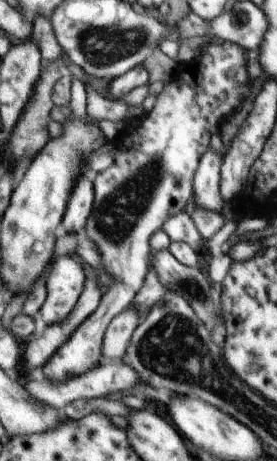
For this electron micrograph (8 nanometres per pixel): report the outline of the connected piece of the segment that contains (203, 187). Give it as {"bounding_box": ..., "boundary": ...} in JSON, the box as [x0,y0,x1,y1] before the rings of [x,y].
{"bounding_box":[193,147,224,216],"boundary":[[[208,147],[201,154],[199,159],[199,167],[196,169],[196,176],[193,177],[193,185],[195,186],[196,200],[194,205],[202,210],[215,212],[221,216],[224,199],[220,194],[220,163],[223,148],[219,153],[213,153]]]}

